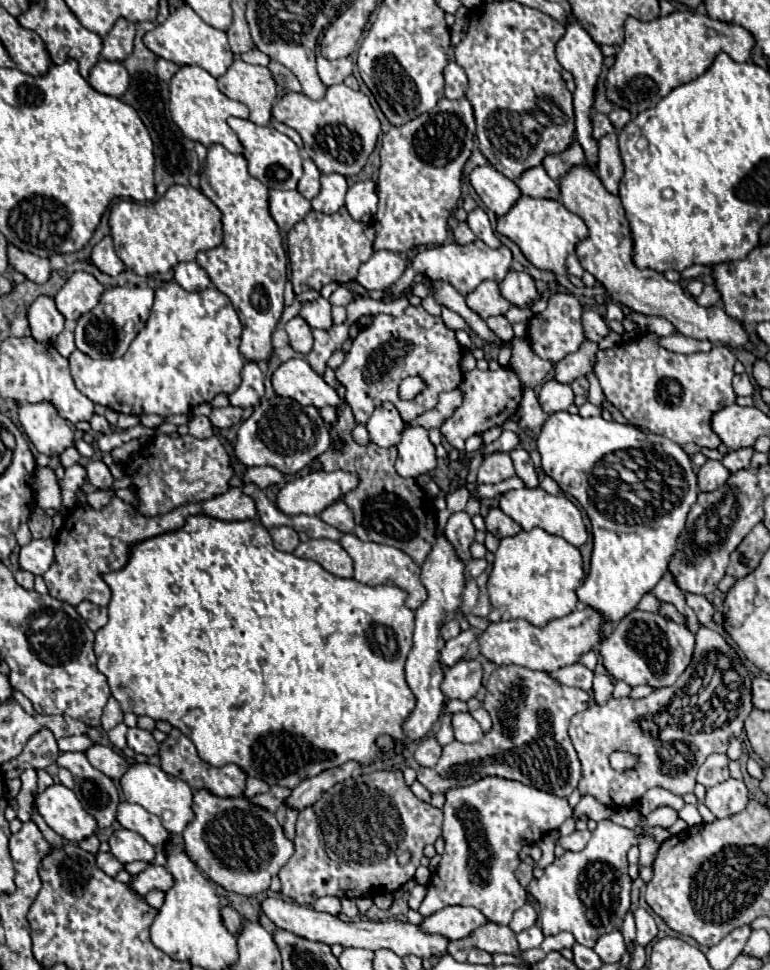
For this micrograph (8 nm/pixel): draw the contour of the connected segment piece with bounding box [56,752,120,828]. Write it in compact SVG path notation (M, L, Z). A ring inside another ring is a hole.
M62 752L56 764L70 770L76 784L74 794L84 804L84 808L96 818L98 826L112 826L116 822L116 810L120 804L116 784L106 774L96 770L80 752Z

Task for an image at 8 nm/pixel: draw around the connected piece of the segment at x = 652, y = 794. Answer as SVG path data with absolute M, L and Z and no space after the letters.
M652 788L648 790L642 800L640 800L640 812L644 816L648 816L654 808L660 808L660 806L670 806L674 810L682 810L684 808L684 800L672 792L666 792L664 788Z

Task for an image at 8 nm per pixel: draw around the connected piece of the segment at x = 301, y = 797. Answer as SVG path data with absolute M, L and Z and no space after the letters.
M348 762L348 764L344 764L344 766L326 770L326 772L318 774L318 776L314 776L314 778L304 780L302 784L298 784L298 788L292 790L292 794L290 794L282 804L286 804L288 808L298 808L298 810L304 810L304 808L314 806L314 804L320 800L320 796L322 796L328 788L332 788L334 784L338 784L338 782L342 782L342 780L348 780L350 774L352 774L352 770L354 770L356 766L358 766L358 764Z

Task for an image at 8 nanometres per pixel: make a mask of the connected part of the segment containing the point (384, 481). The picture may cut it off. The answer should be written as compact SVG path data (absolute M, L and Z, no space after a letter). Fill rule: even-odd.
M344 404L342 416L338 416L334 422L334 432L338 432L338 440L342 440L342 452L338 452L338 448L334 448L334 432L330 432L332 444L318 458L318 462L322 464L322 468L326 472L352 470L360 478L358 488L344 496L346 506L354 512L354 520L356 520L354 534L360 540L394 546L394 548L406 552L418 566L422 566L426 556L430 554L430 548L434 548L434 540L436 540L434 504L428 502L426 494L418 488L416 480L400 478L396 474L394 462L396 462L398 454L396 454L394 446L380 448L372 442L368 446L360 446L352 438L352 428L354 428L354 416L352 416L350 406Z

